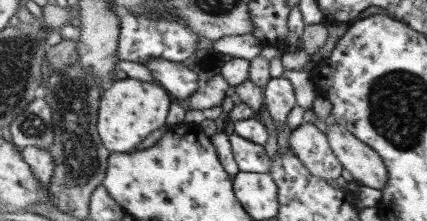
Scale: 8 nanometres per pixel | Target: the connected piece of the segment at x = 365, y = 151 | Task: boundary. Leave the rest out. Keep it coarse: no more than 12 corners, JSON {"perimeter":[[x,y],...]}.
{"perimeter":[[329,125],[328,144],[359,186],[387,184],[385,165],[346,128]]}

